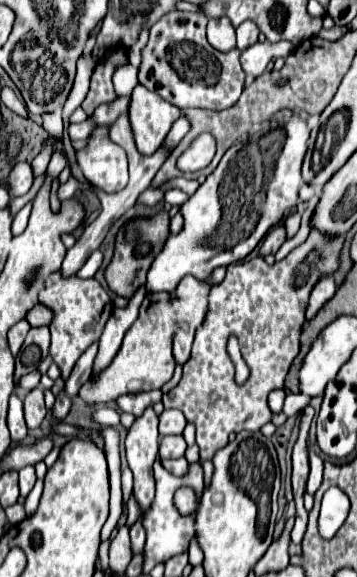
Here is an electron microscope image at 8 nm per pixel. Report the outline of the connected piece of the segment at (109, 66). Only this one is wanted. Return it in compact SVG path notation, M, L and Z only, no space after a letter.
M124 47L110 50L113 53L106 53L103 58L96 63L94 73L92 73L92 83L86 99L82 101L82 109L86 111L88 117L92 117L94 109L104 103L112 103L118 99L114 87L112 87L112 75L118 67L128 63L128 55Z

